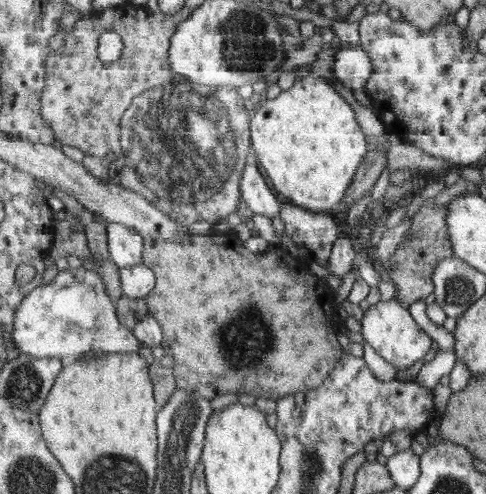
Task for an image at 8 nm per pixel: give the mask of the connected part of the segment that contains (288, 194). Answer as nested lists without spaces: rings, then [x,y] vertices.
[[[313,76],[296,78],[290,89],[259,105],[252,118],[252,148],[284,199],[329,214],[338,209],[369,154],[355,109],[326,79]]]

